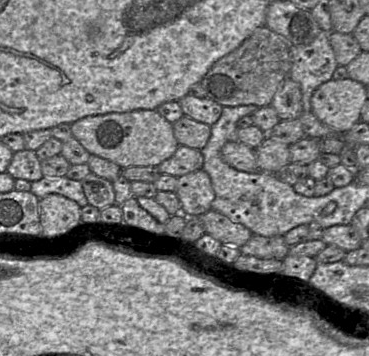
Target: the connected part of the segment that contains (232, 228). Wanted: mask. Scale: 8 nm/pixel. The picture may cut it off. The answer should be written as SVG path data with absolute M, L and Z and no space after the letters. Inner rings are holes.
M210 209L201 216L189 216L189 217L199 217L204 227L205 233L211 235L213 238L218 240L223 245L231 245L240 248L253 235L252 232L244 225L231 221L228 217L213 209Z

